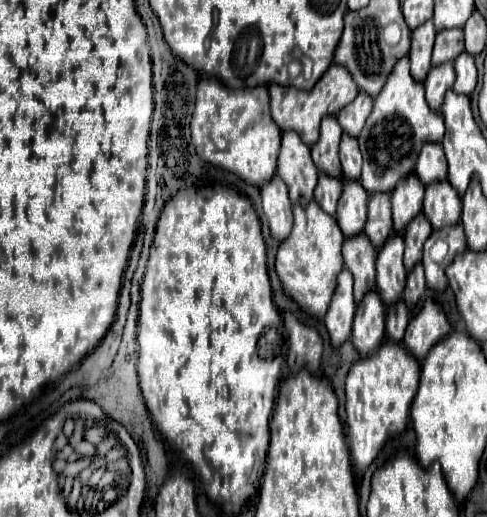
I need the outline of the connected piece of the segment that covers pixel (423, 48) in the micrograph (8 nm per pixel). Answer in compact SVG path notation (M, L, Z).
M431 21L423 23L411 33L411 77L415 81L425 81L429 69L431 69L431 51L433 51L433 41L435 41L435 27Z

